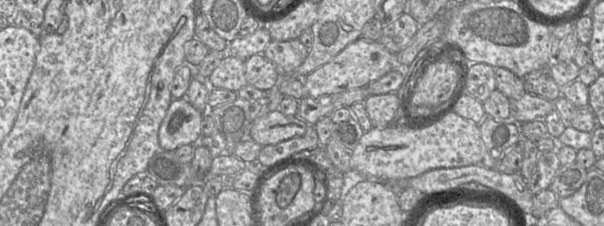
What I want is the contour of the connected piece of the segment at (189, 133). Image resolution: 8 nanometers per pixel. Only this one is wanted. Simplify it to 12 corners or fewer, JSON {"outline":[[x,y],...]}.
{"outline":[[173,99],[158,133],[174,151],[202,135],[204,113]]}

